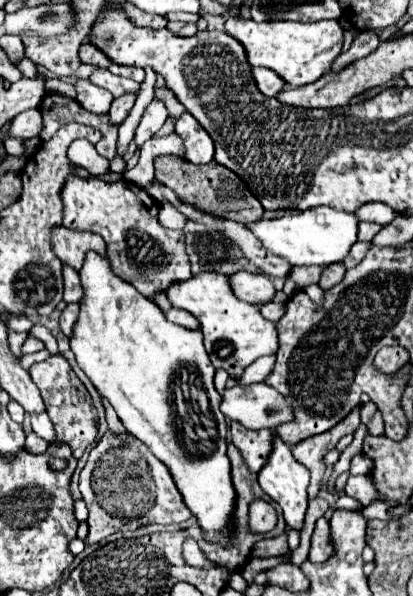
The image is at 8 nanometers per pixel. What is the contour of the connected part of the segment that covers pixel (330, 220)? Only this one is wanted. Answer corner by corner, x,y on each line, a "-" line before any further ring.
316,206
302,212
292,212
280,218
260,218
248,222
246,228
264,244
268,252
284,258
290,266
328,266
342,262
356,242
358,218
348,212
338,212
328,206

